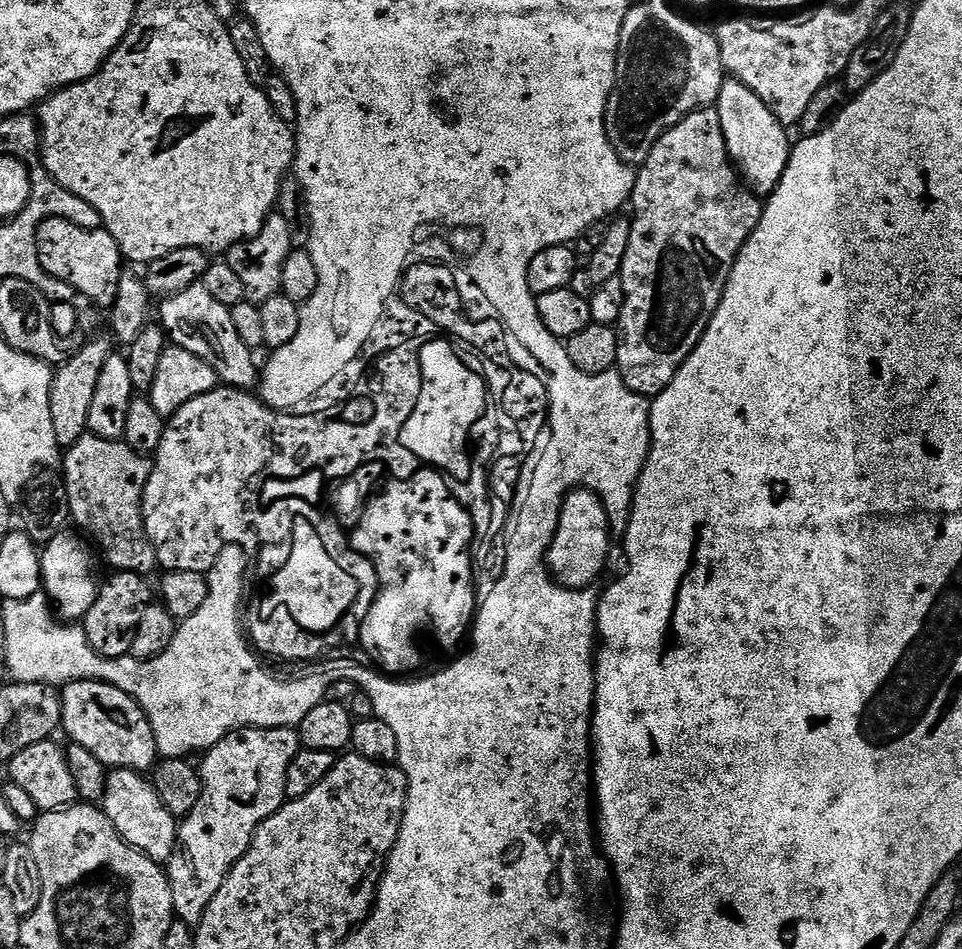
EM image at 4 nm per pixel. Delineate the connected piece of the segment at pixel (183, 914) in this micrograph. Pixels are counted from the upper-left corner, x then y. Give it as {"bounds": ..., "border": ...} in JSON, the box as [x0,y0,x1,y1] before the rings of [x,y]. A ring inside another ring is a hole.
{"bounds":[166,728,301,926],"border":[[[237,728],[225,740],[219,740],[203,753],[204,761],[198,764],[202,798],[198,798],[198,806],[194,806],[194,810],[179,821],[176,851],[166,865],[174,913],[183,923],[189,926],[200,923],[214,894],[222,890],[222,882],[226,882],[230,870],[247,854],[258,826],[284,807],[286,770],[290,770],[290,762],[301,751],[300,734],[296,728]]]}

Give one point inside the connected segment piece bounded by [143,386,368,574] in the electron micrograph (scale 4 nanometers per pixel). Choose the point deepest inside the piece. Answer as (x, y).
(215, 463)

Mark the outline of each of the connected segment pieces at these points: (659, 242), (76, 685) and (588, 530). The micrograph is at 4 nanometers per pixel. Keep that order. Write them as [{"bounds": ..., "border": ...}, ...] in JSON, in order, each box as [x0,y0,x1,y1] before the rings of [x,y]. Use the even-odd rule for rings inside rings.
[{"bounds":[615,107,762,398],"border":[[[715,107],[686,114],[678,126],[666,130],[650,150],[650,158],[639,165],[630,197],[630,246],[620,267],[620,281],[626,290],[626,306],[618,325],[618,358],[615,371],[630,390],[645,398],[659,396],[686,358],[698,346],[710,318],[720,305],[724,287],[745,242],[754,234],[762,211],[761,197],[755,196],[740,179],[728,156],[722,134],[722,118]]]},{"bounds":[60,680,157,774],"border":[[[104,680],[65,683],[60,698],[60,723],[71,743],[86,746],[86,750],[109,769],[128,768],[131,772],[144,774],[157,763],[154,730],[140,709],[140,703]]]},{"bounds":[546,488,610,590],"border":[[[584,488],[572,489],[560,507],[558,530],[548,548],[546,563],[557,583],[565,588],[584,590],[602,572],[610,550],[610,525],[604,504]]]}]

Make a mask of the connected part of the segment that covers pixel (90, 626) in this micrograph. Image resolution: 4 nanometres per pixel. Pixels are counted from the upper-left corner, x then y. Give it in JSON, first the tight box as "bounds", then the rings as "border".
{"bounds":[82,572,154,660],"border":[[[116,572],[105,584],[103,581],[99,585],[94,606],[90,606],[82,621],[88,645],[99,656],[116,660],[120,656],[131,653],[134,634],[138,630],[138,621],[142,619],[143,612],[154,600],[154,588],[153,585],[151,588],[148,582],[137,572]]]}

